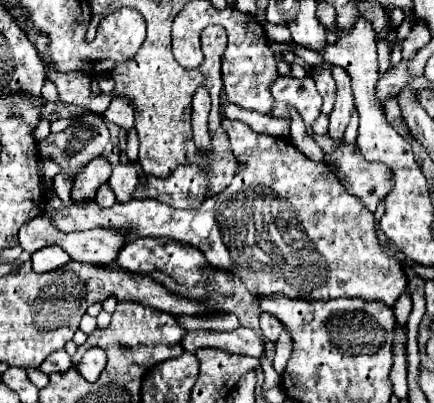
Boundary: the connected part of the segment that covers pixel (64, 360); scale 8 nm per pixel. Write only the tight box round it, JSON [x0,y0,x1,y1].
[40,350,72,376]

